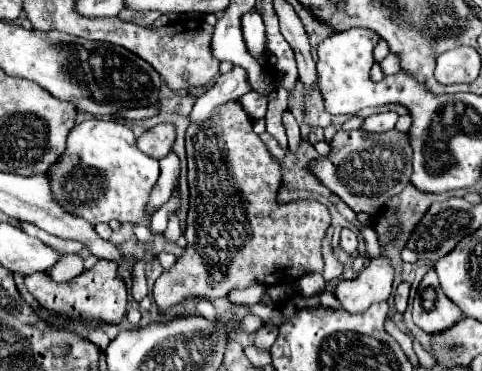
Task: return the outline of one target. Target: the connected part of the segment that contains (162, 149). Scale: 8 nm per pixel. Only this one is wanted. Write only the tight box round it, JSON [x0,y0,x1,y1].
[138,123,176,161]

